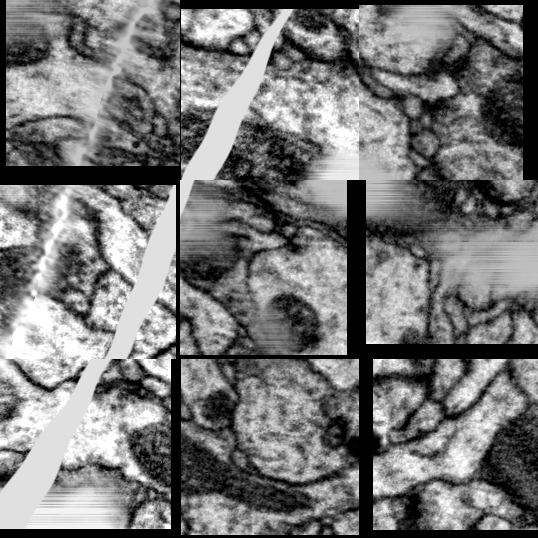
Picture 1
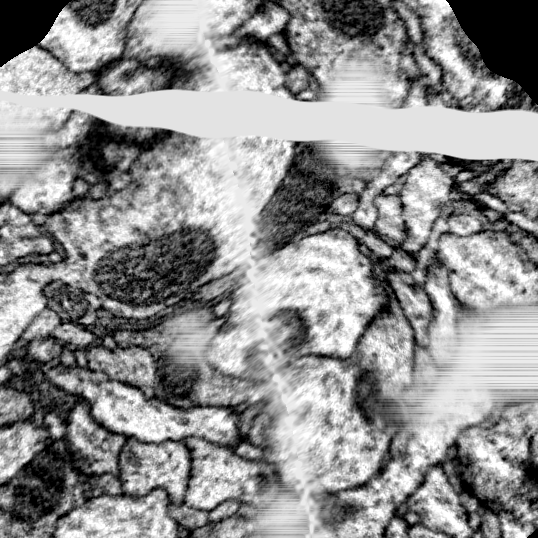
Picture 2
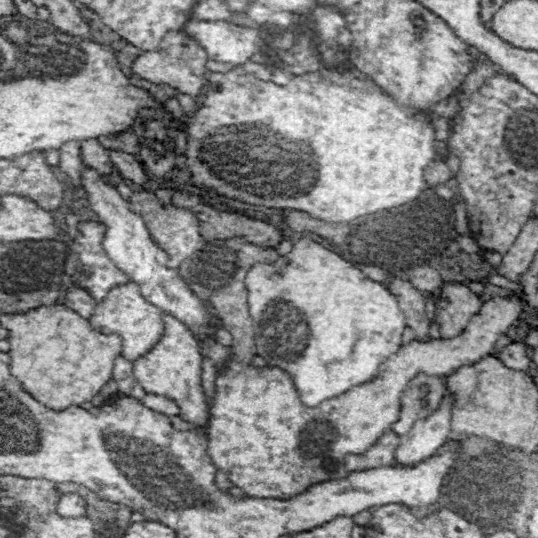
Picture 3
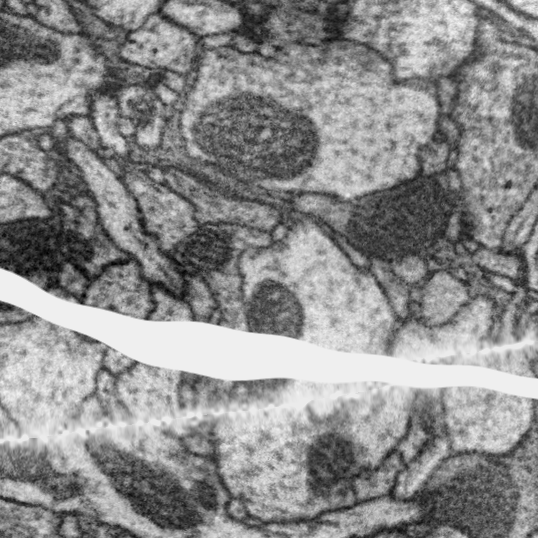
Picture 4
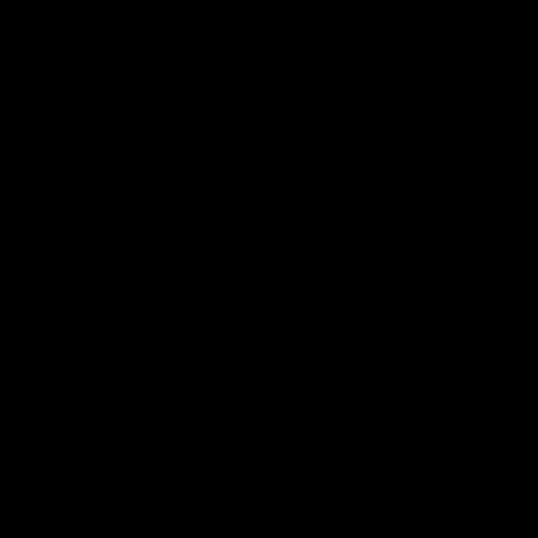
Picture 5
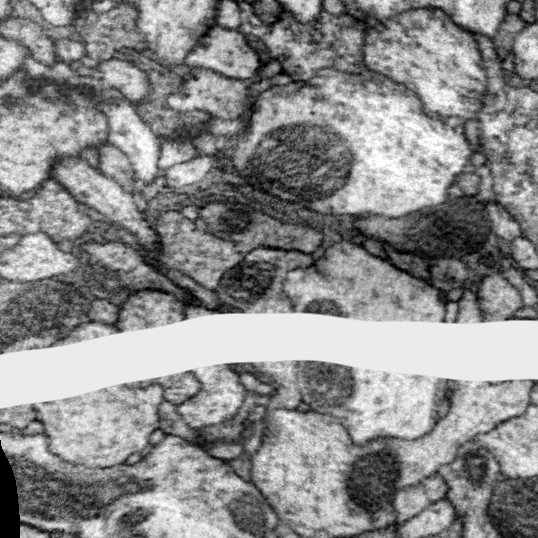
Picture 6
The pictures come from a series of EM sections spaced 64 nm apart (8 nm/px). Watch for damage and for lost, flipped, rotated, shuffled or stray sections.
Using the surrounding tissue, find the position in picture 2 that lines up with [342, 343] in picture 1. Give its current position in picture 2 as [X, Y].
[335, 310]

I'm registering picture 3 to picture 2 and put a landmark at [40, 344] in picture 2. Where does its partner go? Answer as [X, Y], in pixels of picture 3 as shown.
[101, 158]

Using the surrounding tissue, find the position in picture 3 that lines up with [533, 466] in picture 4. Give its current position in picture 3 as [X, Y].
[535, 449]

